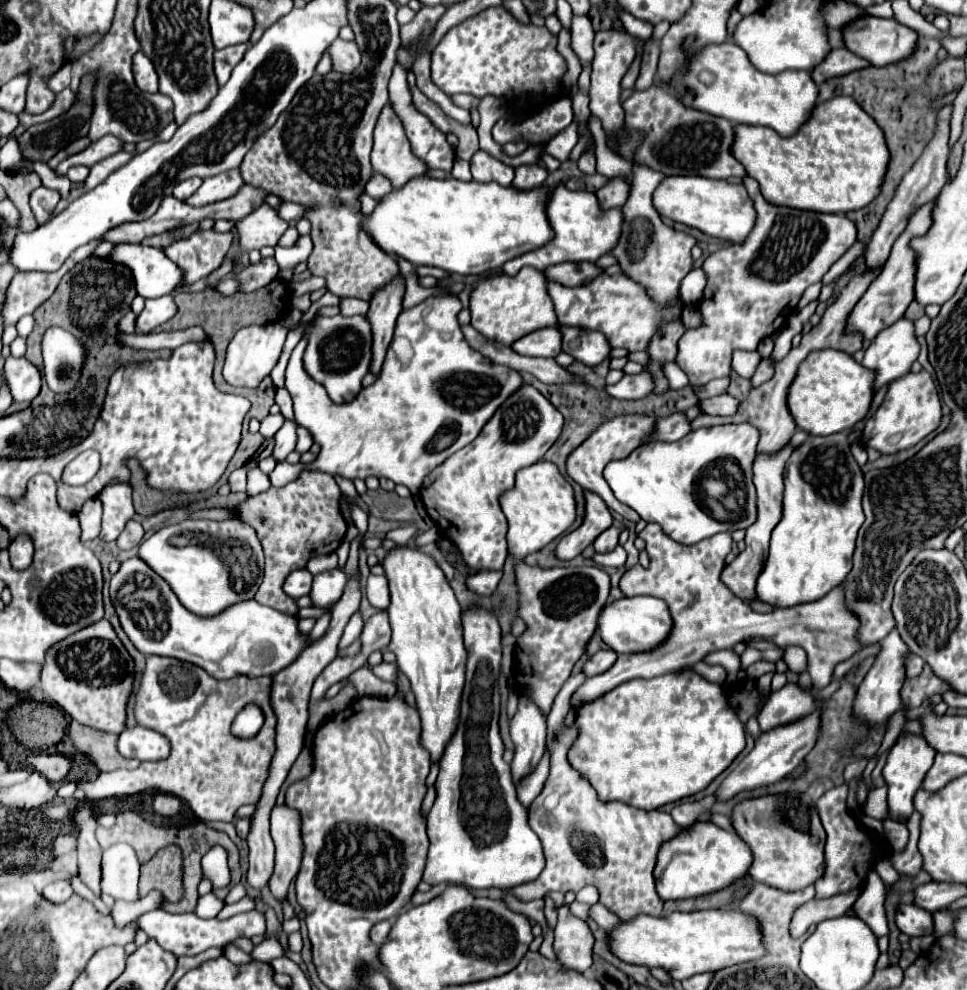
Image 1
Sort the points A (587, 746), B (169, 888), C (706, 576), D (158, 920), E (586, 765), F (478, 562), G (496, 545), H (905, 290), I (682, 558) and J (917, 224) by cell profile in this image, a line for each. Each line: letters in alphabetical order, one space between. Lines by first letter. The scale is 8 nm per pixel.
A E
B
C I
D
F G
H J

